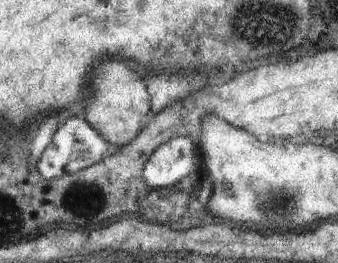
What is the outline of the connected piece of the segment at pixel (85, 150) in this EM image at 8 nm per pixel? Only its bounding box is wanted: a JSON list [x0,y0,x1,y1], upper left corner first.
[37,118,113,181]

